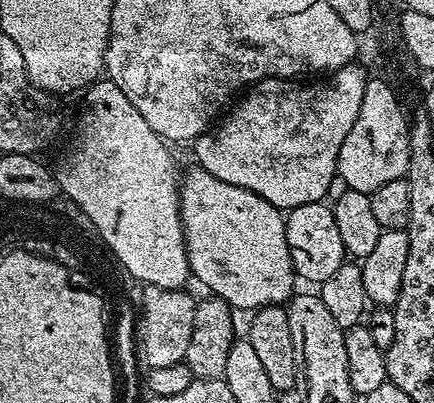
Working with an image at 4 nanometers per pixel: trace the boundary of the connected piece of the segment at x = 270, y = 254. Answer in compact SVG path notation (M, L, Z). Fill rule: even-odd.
M192 168L187 175L182 175L179 184L179 219L183 222L183 245L187 250L187 262L191 266L194 281L197 280L201 285L208 286L219 297L216 299L222 300L236 311L247 310L246 312L260 310L262 306L277 306L286 303L290 299L296 289L297 275L295 269L291 266L289 248L285 240L285 214L279 207L269 204L269 200L265 200L245 188L237 188L237 184L225 184L225 180L217 180L217 176L213 176L209 172Z

